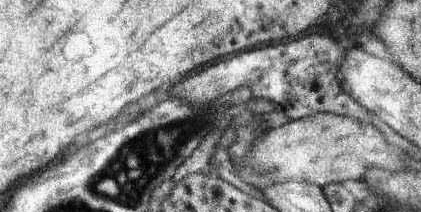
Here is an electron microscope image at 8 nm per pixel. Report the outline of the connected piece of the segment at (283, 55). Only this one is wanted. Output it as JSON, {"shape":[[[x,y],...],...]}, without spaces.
{"shape":[[[302,35],[278,45],[252,48],[238,53],[228,61],[214,63],[200,73],[174,85],[170,97],[178,95],[189,104],[204,105],[223,94],[234,92],[242,86],[249,87],[252,95],[273,101],[275,111],[282,110],[290,119],[307,118],[318,112],[339,116],[350,116],[363,124],[371,124],[368,110],[347,93],[337,80],[339,63],[345,61],[349,44],[338,42],[329,35]]]}

